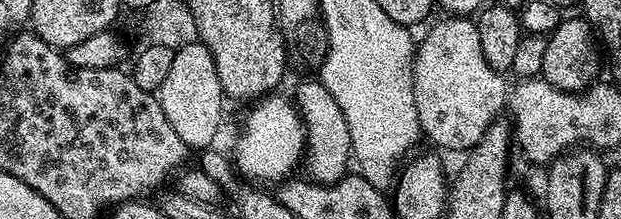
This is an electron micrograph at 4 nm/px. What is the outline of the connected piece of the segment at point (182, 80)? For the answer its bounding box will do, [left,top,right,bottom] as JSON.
[158,39,226,150]

